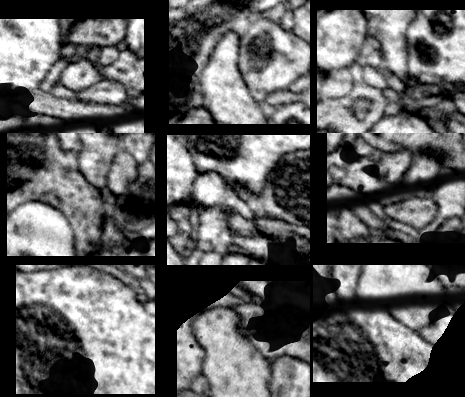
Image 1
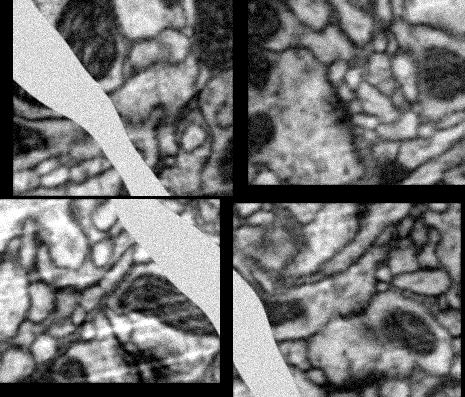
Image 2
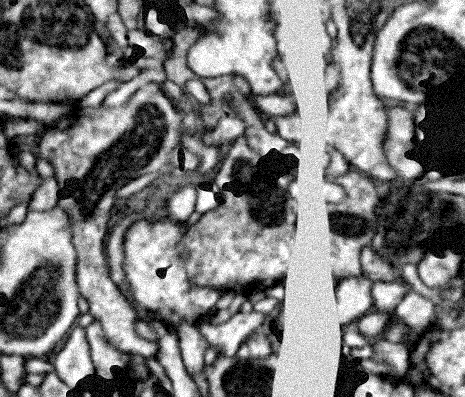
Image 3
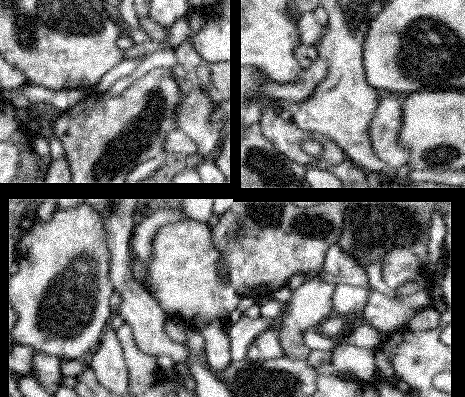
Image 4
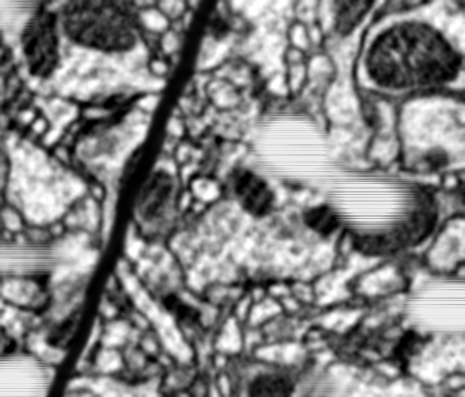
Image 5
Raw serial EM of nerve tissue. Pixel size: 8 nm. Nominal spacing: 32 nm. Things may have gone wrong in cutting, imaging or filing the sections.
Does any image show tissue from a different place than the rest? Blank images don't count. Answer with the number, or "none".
1

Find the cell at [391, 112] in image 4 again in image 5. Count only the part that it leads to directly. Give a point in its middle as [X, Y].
[385, 147]

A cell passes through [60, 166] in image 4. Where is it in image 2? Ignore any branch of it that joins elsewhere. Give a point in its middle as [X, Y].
[296, 351]

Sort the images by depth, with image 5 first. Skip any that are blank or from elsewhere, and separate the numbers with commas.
5, 2, 3, 4

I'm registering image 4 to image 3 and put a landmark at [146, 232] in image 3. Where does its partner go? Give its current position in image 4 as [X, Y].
[171, 232]

